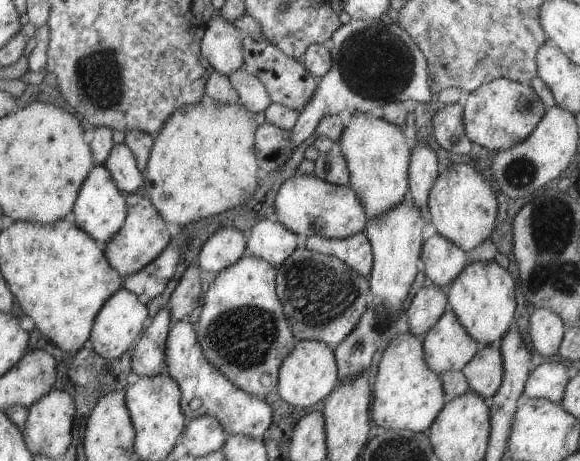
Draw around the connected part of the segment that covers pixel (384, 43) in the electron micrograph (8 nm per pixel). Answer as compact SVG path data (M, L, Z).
M379 18L350 19L331 34L327 47L332 57L331 67L319 78L310 101L289 130L291 152L315 132L323 116L338 115L343 111L365 113L396 101L410 99L424 103L436 97L428 88L426 59L397 23L384 24Z

